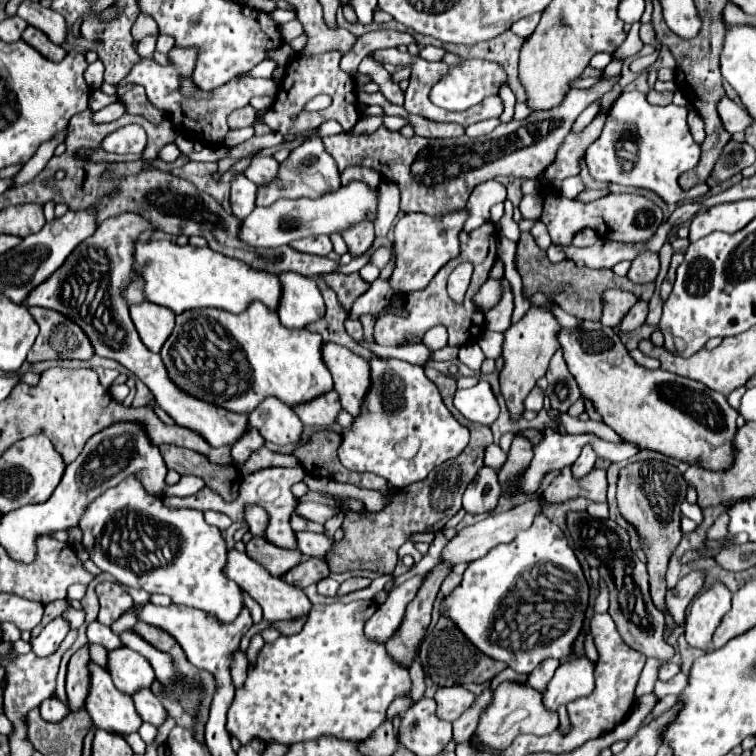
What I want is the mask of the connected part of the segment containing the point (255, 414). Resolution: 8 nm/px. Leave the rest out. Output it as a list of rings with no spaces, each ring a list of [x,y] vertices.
[[[273,396],[261,400],[261,404],[249,414],[249,424],[255,426],[265,440],[275,444],[297,442],[303,430],[303,424],[293,408]]]

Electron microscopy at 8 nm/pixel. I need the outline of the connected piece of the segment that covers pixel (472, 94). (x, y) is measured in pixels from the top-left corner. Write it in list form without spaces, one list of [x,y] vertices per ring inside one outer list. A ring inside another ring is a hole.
[[[467,58],[457,66],[449,66],[449,72],[431,88],[429,100],[435,106],[445,108],[445,110],[463,110],[463,108],[471,108],[471,106],[483,102],[483,98],[497,96],[499,88],[505,84],[509,84],[509,76],[499,62]]]

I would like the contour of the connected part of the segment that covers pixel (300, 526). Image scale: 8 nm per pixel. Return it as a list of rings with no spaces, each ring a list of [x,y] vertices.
[[[293,512],[293,516],[291,516],[291,528],[297,532],[303,532],[303,530],[319,532],[319,534],[323,534],[323,532],[325,532],[325,526],[321,526],[321,524],[313,524],[313,522],[307,522],[307,520],[299,518],[295,512]]]

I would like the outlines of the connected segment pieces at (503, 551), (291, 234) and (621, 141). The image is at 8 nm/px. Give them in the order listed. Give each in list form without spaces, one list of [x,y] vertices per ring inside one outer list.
[[[545,514],[535,518],[531,530],[517,534],[515,542],[499,544],[487,556],[469,564],[461,584],[441,600],[439,614],[451,618],[465,638],[485,656],[505,662],[517,674],[531,674],[543,660],[567,660],[575,656],[573,644],[583,630],[585,610],[589,606],[589,584],[583,568],[569,546],[563,530],[549,522]]]
[[[349,182],[347,186],[341,186],[335,192],[329,192],[319,198],[299,198],[299,200],[279,200],[269,208],[255,208],[245,220],[241,238],[243,242],[251,242],[251,246],[265,246],[275,248],[283,244],[291,244],[293,240],[305,238],[305,236],[319,236],[319,234],[343,234],[343,230],[351,228],[357,222],[363,220],[375,220],[377,218],[377,202],[379,202],[379,190],[367,186],[365,182]]]
[[[633,90],[623,92],[611,106],[601,136],[587,148],[585,162],[595,180],[607,180],[621,186],[649,188],[667,204],[695,200],[709,190],[707,184],[697,184],[689,190],[679,186],[679,176],[699,162],[699,144],[693,140],[687,126],[687,110],[675,104],[651,106],[645,94]]]

